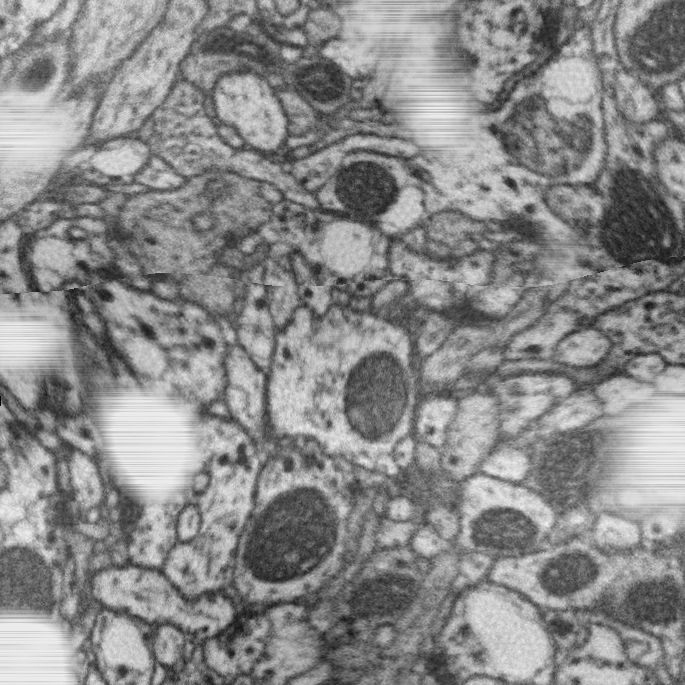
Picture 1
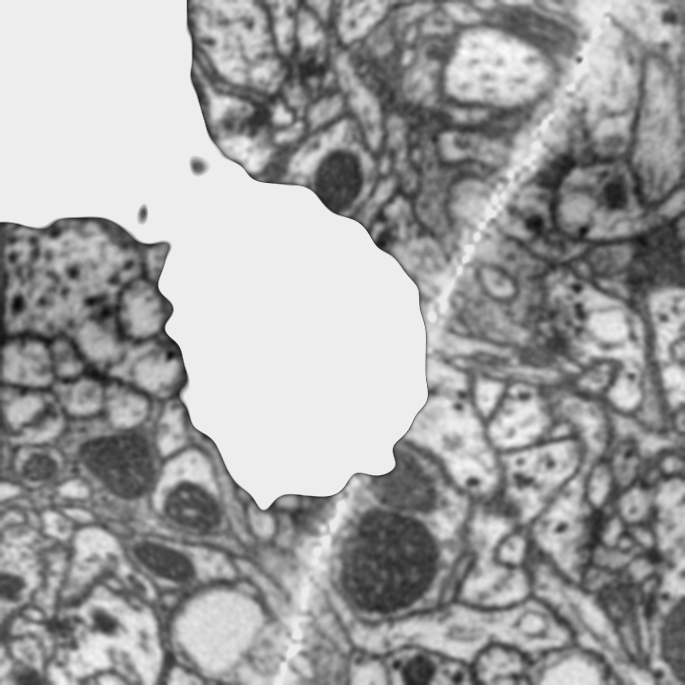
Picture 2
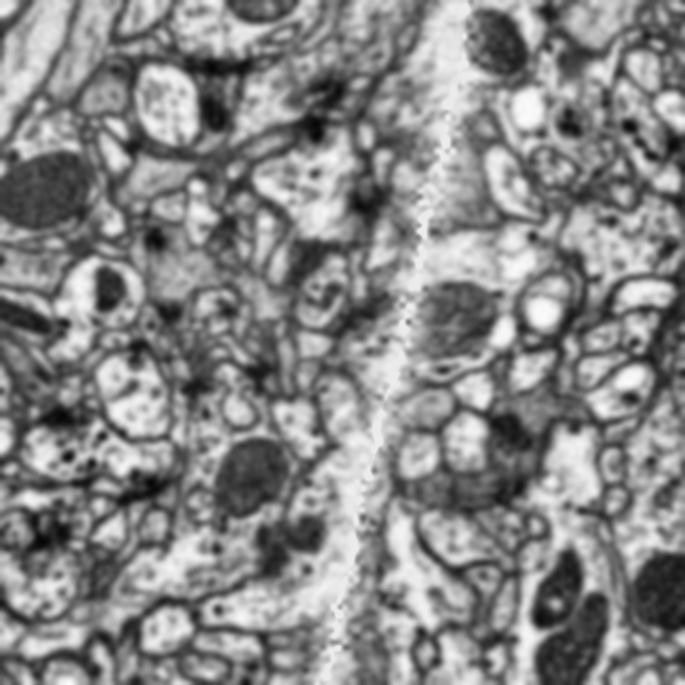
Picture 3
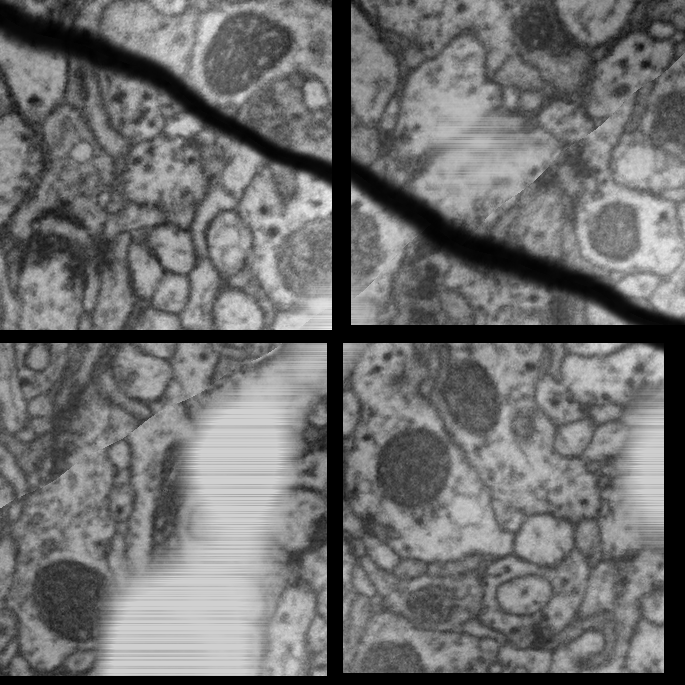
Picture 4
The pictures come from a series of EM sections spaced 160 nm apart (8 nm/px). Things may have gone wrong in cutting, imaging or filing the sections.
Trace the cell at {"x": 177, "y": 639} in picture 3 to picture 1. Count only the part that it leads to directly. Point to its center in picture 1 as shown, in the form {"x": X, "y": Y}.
{"x": 168, "y": 646}

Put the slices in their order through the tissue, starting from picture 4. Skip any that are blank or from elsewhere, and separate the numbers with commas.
4, 3, 2, 1

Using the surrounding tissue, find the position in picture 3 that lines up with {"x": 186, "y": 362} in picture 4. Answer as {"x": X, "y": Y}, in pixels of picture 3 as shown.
{"x": 567, "y": 395}

